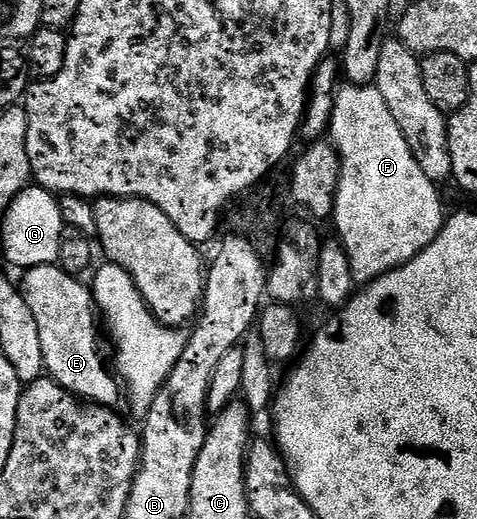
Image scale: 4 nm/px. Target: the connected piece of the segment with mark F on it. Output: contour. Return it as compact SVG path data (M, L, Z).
M344 84L342 88L335 94L335 106L333 107L333 115L331 116L331 127L329 130L330 144L334 145L339 152L339 186L335 192L335 208L333 210L333 222L335 221L335 233L340 245L347 252L349 259L349 267L351 274L356 282L366 283L375 281L381 275L385 275L389 271L393 271L397 267L401 267L409 259L413 259L421 251L425 251L425 247L429 247L429 243L433 243L433 239L437 239L437 235L443 230L445 220L445 212L443 213L443 201L439 198L436 182L429 179L429 175L425 175L425 171L421 171L421 167L417 167L417 159L413 159L413 151L409 151L409 143L405 143L405 135L401 135L401 127L397 127L397 122L393 119L393 114L389 111L389 106L385 104L385 99L381 99L381 95L371 85L353 85Z

